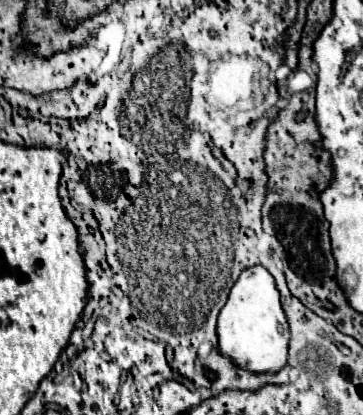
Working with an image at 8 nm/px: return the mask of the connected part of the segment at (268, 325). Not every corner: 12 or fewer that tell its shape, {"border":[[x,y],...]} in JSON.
{"border":[[266,267],[244,269],[218,315],[218,351],[280,371],[288,321]]}

